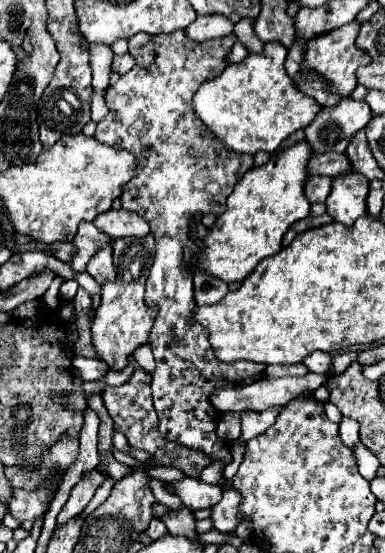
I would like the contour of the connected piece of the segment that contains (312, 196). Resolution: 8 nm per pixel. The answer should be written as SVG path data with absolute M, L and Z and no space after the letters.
M310 176L306 182L306 198L310 202L324 202L332 190L330 176Z

